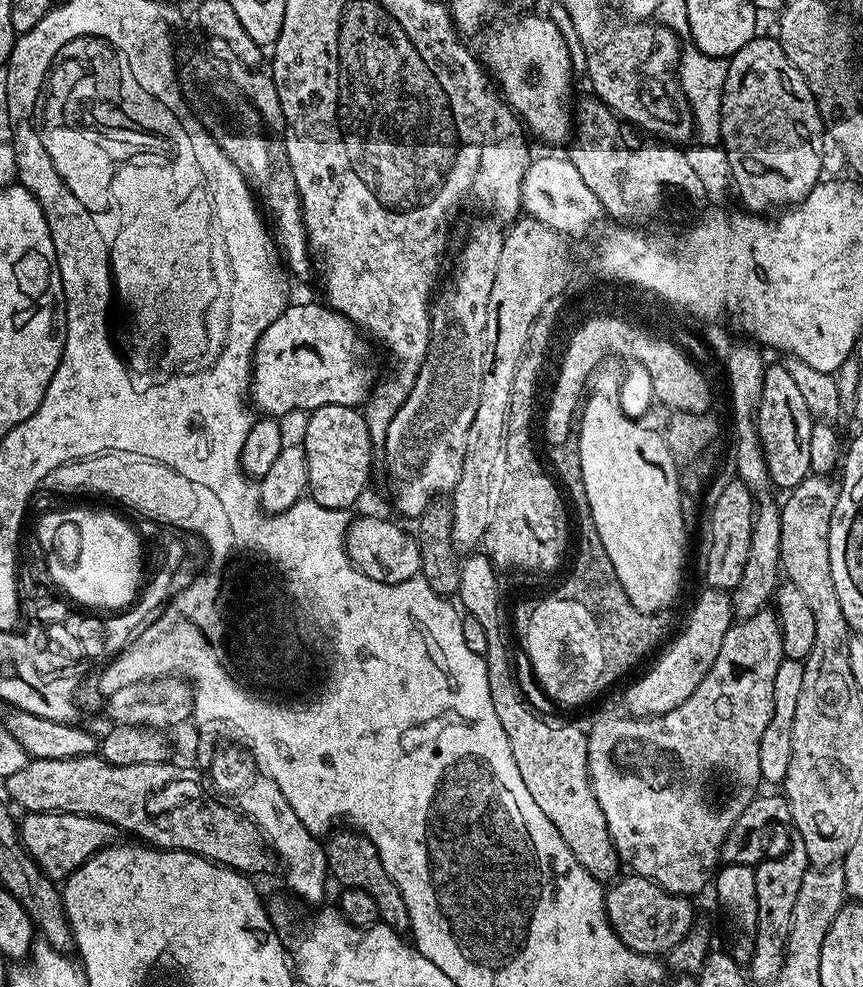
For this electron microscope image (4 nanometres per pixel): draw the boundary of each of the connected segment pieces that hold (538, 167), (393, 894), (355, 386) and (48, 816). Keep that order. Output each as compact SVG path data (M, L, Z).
M563 155L560 156L540 156L537 160L535 157L529 163L526 178L522 178L520 206L527 215L534 217L546 226L550 226L565 238L584 236L599 222L600 216L602 217L602 209L594 190L590 190L590 186L586 186L586 182L582 182L582 178L578 175L578 169L574 167L574 162Z
M340 830L327 837L326 851L331 879L337 880L341 889L366 890L366 894L370 894L370 898L374 898L380 920L383 923L389 924L391 928L397 930L409 927L406 902L402 898L398 886L390 878L390 874L386 874L386 866L382 866L382 858L378 854L374 842L370 842L370 838L352 830Z
M289 303L284 313L274 322L270 322L270 326L266 326L262 338L258 340L256 353L252 355L250 400L257 409L260 407L264 411L261 413L265 417L284 418L287 412L296 412L299 408L311 410L327 404L356 408L369 399L374 379L372 380L371 374L364 369L360 352L356 349L361 333L341 312L328 307L327 303L319 303Z
M29 812L23 818L25 820L20 820L18 824L20 840L24 844L26 852L31 855L33 859L35 859L40 865L41 872L43 872L44 875L51 879L53 882L63 882L67 880L74 870L78 870L83 864L85 864L86 861L89 860L90 857L92 857L92 855L94 855L94 853L99 852L101 848L108 847L108 845L113 843L113 841L115 841L118 836L117 828L115 828L114 825L110 822L106 822L105 820L98 820L94 816L79 816L77 812Z

